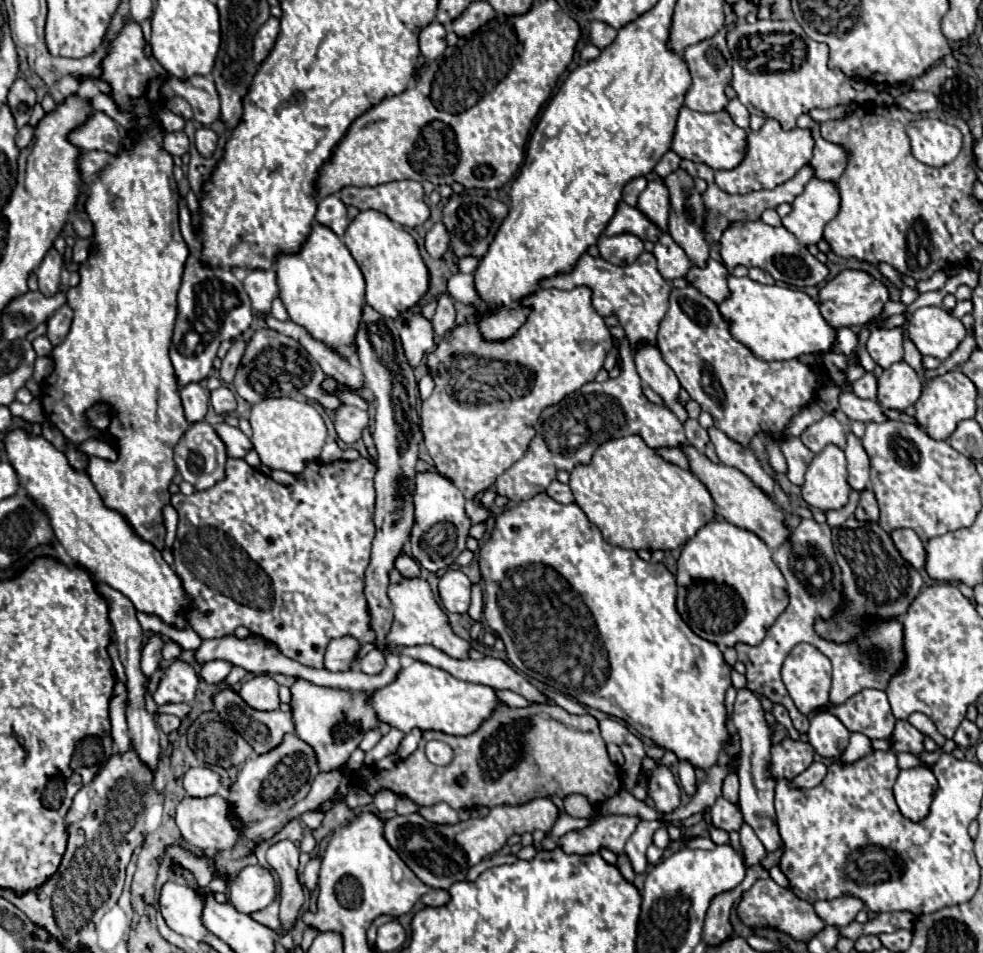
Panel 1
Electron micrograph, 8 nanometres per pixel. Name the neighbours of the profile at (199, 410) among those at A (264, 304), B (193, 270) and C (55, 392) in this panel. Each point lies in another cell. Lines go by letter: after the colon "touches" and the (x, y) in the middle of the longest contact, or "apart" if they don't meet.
A: apart
B: touches (188, 384)
C: touches (182, 407)

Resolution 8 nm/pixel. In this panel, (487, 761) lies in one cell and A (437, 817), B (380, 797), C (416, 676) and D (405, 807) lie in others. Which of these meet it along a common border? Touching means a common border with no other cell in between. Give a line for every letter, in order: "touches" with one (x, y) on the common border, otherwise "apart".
A: touches (440, 802)
B: touches (389, 789)
C: touches (467, 734)
D: touches (410, 799)

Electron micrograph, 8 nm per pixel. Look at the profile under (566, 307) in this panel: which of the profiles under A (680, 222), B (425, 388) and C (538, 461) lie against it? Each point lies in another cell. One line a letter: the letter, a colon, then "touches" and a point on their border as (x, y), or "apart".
A: apart
B: touches (434, 385)
C: touches (533, 429)

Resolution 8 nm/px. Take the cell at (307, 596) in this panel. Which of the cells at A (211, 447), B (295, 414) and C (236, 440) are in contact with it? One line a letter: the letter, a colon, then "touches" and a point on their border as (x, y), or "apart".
A: touches (217, 482)
B: touches (306, 465)
C: touches (235, 457)

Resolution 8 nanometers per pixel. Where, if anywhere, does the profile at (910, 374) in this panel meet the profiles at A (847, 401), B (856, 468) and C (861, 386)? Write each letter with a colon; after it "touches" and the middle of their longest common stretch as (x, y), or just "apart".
A: touches (880, 404)
B: apart
C: touches (877, 386)

